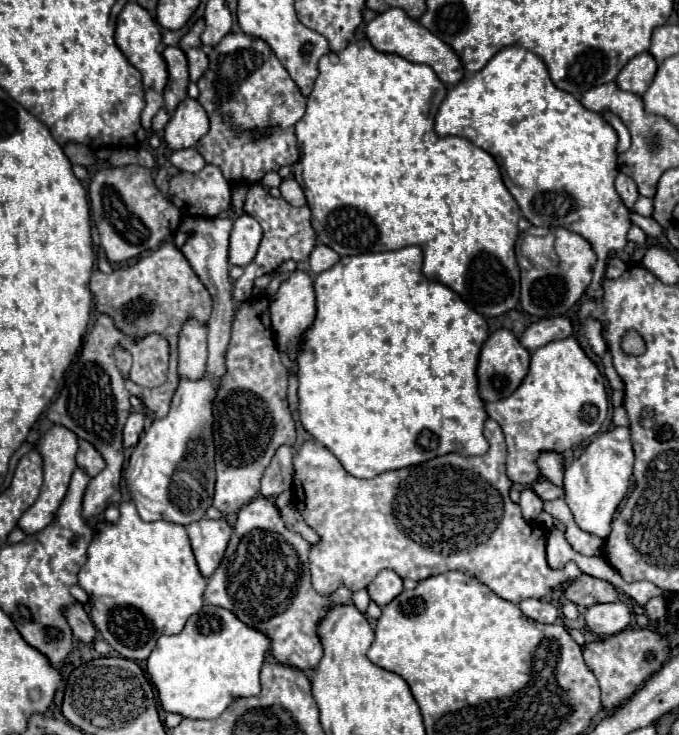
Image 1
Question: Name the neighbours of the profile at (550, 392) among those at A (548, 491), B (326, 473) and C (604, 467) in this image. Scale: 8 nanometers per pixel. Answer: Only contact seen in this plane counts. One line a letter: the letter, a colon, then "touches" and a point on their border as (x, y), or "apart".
A: touches (534, 481)
B: touches (506, 446)
C: touches (593, 436)

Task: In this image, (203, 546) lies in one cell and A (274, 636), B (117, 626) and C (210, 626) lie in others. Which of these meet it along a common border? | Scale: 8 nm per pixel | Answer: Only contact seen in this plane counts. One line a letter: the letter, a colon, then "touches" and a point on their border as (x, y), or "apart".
A: touches (225, 551)
B: touches (193, 554)
C: apart

